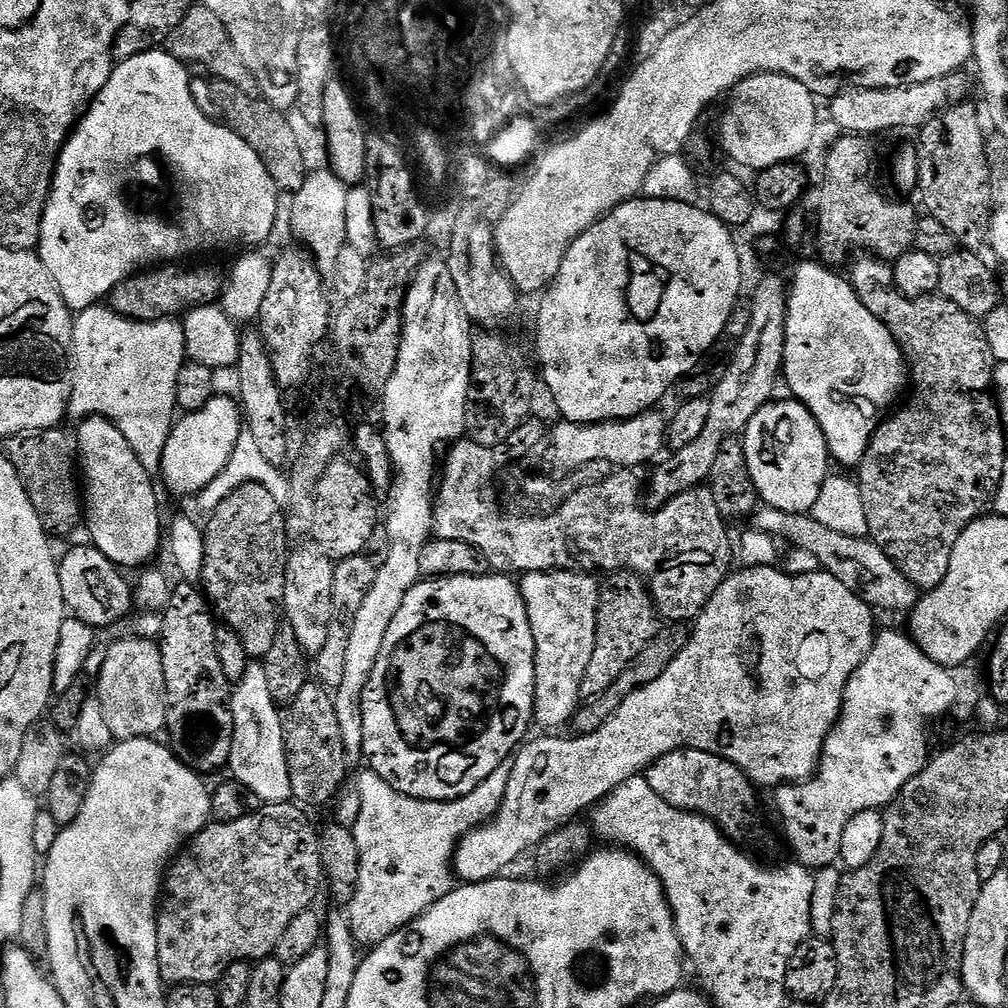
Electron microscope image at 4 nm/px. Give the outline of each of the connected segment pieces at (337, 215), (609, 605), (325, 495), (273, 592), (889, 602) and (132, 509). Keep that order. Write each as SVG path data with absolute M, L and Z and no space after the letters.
M331 170L309 171L306 182L291 197L292 228L301 245L310 253L321 273L335 273L338 250L346 246L346 194L348 188Z
M621 570L603 577L600 586L600 605L596 611L596 641L594 652L590 654L590 666L586 666L586 674L582 678L580 695L584 698L600 698L604 691L619 678L629 671L632 661L653 640L658 631L658 613L652 595L648 593L648 586L631 570Z
M337 458L333 460L316 487L316 499L310 505L310 520L312 516L312 536L311 543L316 544L322 550L322 554L326 554L333 562L339 562L350 558L351 556L359 556L365 551L364 548L372 540L372 535L376 532L376 500L374 489L365 473L362 471L359 463L351 464L345 458Z
M236 484L233 489L202 528L205 540L202 591L219 623L234 630L246 654L263 658L274 646L276 631L282 626L289 521L276 493L265 484Z
M760 506L752 513L750 524L751 527L775 536L781 541L789 540L792 548L801 548L807 550L809 554L814 554L823 571L838 578L838 582L842 582L846 590L865 600L872 609L911 613L918 599L917 588L904 577L902 570L898 570L896 563L871 538L838 534L838 530L830 530L830 526L823 519L815 520L814 517L815 515L803 512L787 512Z
M86 416L86 417L83 417L83 419L81 419L79 421L79 424L80 424L80 429L78 429L77 432L74 432L74 452L75 452L75 455L78 457L79 471L82 473L82 484L83 484L83 488L82 488L82 516L83 516L83 519L86 521L86 524L87 524L87 520L88 520L88 536L90 539L92 539L92 540L89 540L91 547L99 550L100 553L103 556L105 556L105 558L107 560L109 560L109 562L111 562L111 564L115 564L115 565L119 566L121 569L129 570L128 568L136 568L136 567L137 567L136 569L139 569L141 566L144 566L144 565L139 566L139 564L146 563L148 558L159 548L159 546L162 546L162 528L161 528L161 532L160 532L160 500L158 497L156 497L156 488L154 485L152 485L152 476L150 473L147 472L146 469L144 469L144 468L147 468L145 461L140 460L138 458L138 454L130 446L130 442L126 442L126 438L122 434L122 430L118 430L118 426L116 424L113 424L111 420L106 419L105 416Z

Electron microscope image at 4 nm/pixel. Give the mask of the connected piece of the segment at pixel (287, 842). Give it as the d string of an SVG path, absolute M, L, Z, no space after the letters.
M295 803L287 804L264 804L257 807L250 814L238 818L234 822L209 823L207 828L187 841L186 847L171 861L166 872L166 879L162 884L162 903L158 908L156 918L156 929L158 930L158 966L160 967L160 978L165 985L175 986L177 984L211 984L215 985L220 975L227 970L231 964L237 962L255 962L271 957L278 946L278 938L286 932L286 926L298 918L298 914L309 911L313 907L312 899L322 884L322 865L320 862L320 838L318 828L308 821L308 816L303 807Z

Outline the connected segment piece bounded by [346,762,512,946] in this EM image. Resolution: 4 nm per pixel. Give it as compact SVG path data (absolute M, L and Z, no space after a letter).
M504 763L482 781L470 794L456 800L415 800L391 788L380 775L364 770L360 776L360 809L356 812L356 824L351 825L358 846L358 874L356 886L347 901L346 915L352 927L357 945L375 946L411 920L421 916L434 902L438 902L454 887L454 853L456 846L468 832L475 831L492 819L500 808L506 790L506 782L512 773L511 763Z

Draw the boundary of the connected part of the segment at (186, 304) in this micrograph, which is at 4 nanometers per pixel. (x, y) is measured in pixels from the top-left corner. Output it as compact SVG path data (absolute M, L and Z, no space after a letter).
M156 266L118 282L110 293L112 311L128 320L151 322L180 318L192 308L201 308L203 304L219 301L226 283L222 272L220 276L216 268L176 268L180 267Z

